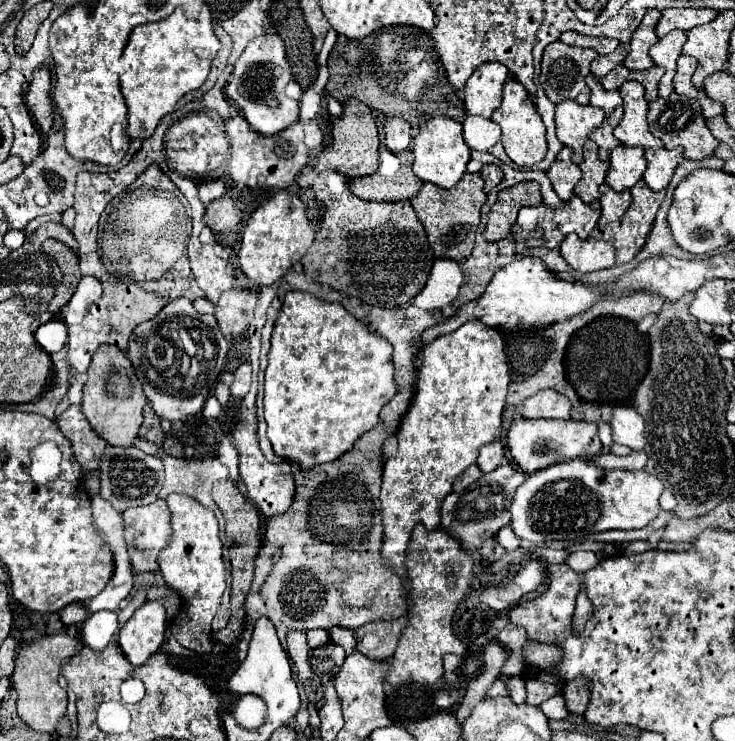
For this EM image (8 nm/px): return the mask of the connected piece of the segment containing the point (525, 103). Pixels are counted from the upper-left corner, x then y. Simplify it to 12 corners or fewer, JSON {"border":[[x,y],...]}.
{"border":[[507,80],[491,120],[521,168],[545,158],[545,124],[529,92]]}

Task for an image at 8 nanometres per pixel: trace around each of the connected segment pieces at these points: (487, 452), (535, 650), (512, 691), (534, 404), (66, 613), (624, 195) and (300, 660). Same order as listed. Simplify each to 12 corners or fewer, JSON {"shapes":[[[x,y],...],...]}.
{"shapes":[[[499,440],[479,448],[481,472],[491,472],[505,462]],[[528,640],[527,664],[549,671],[557,668],[563,648]],[[521,676],[505,680],[515,704],[525,704],[527,690]],[[539,390],[521,406],[523,418],[569,418],[571,402]],[[81,602],[59,610],[63,624],[85,622],[89,608]],[[601,184],[599,224],[619,220],[631,204],[629,190]],[[287,632],[287,652],[309,688],[311,664],[305,632]]]}

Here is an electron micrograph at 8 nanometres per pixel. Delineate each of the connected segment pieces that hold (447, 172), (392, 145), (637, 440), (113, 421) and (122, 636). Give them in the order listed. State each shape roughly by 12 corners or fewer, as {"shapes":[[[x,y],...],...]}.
{"shapes":[[[425,122],[413,140],[413,172],[451,190],[465,174],[461,122]],[[401,118],[385,122],[385,144],[393,154],[411,144],[411,126]],[[615,408],[615,444],[645,446],[645,422],[635,408]],[[99,346],[81,408],[111,446],[131,446],[147,396],[129,358]],[[145,602],[119,632],[141,666],[165,640],[165,608]]]}

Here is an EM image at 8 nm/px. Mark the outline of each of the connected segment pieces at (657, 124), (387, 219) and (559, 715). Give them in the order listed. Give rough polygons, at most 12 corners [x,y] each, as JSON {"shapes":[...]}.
{"shapes":[[[677,92],[649,104],[649,130],[683,158],[717,148],[701,106]],[[337,172],[313,192],[319,284],[411,302],[433,254],[411,202],[365,202]],[[565,696],[545,700],[541,710],[549,720],[567,718]]]}

